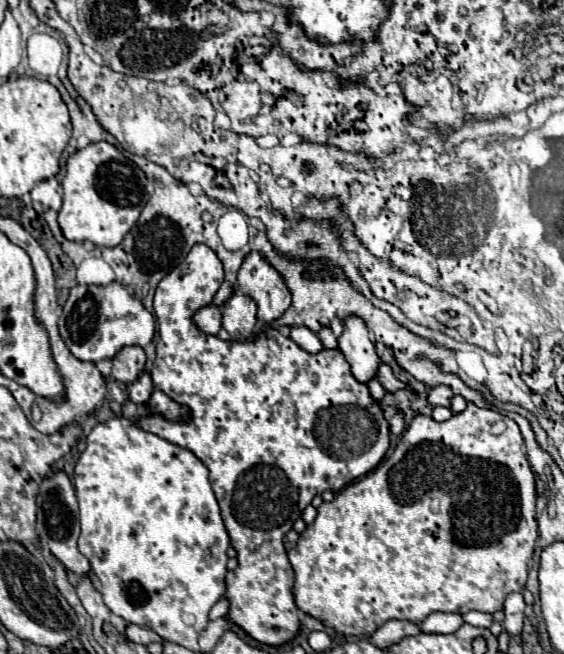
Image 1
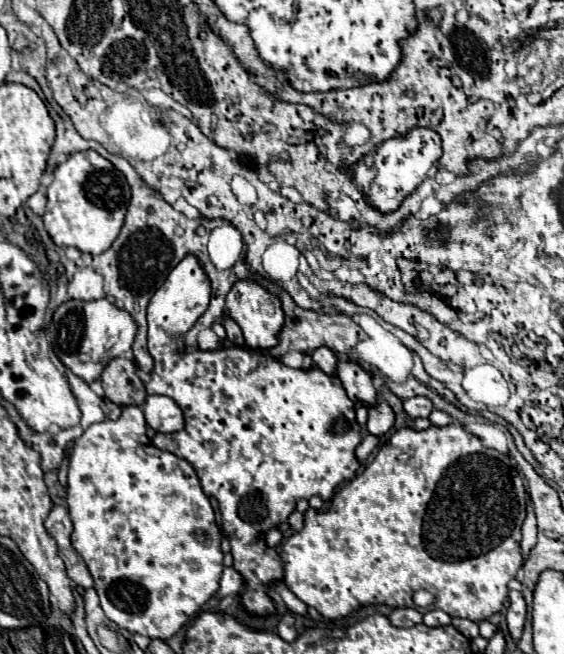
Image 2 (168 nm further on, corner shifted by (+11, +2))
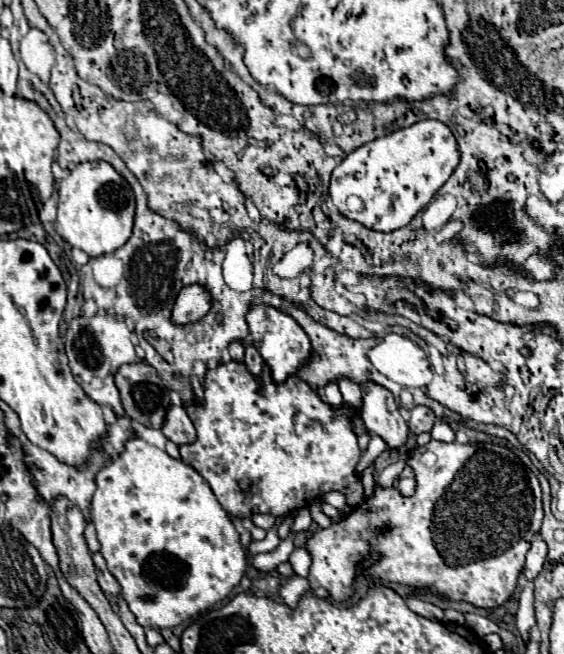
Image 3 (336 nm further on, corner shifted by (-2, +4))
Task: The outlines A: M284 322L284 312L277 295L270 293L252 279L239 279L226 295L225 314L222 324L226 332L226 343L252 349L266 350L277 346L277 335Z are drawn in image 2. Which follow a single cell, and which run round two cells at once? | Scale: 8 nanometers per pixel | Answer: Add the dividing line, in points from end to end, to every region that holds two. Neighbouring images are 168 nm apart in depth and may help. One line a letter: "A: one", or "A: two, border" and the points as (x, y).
A: two, border (225, 314), (228, 314), (236, 322), (246, 344)

